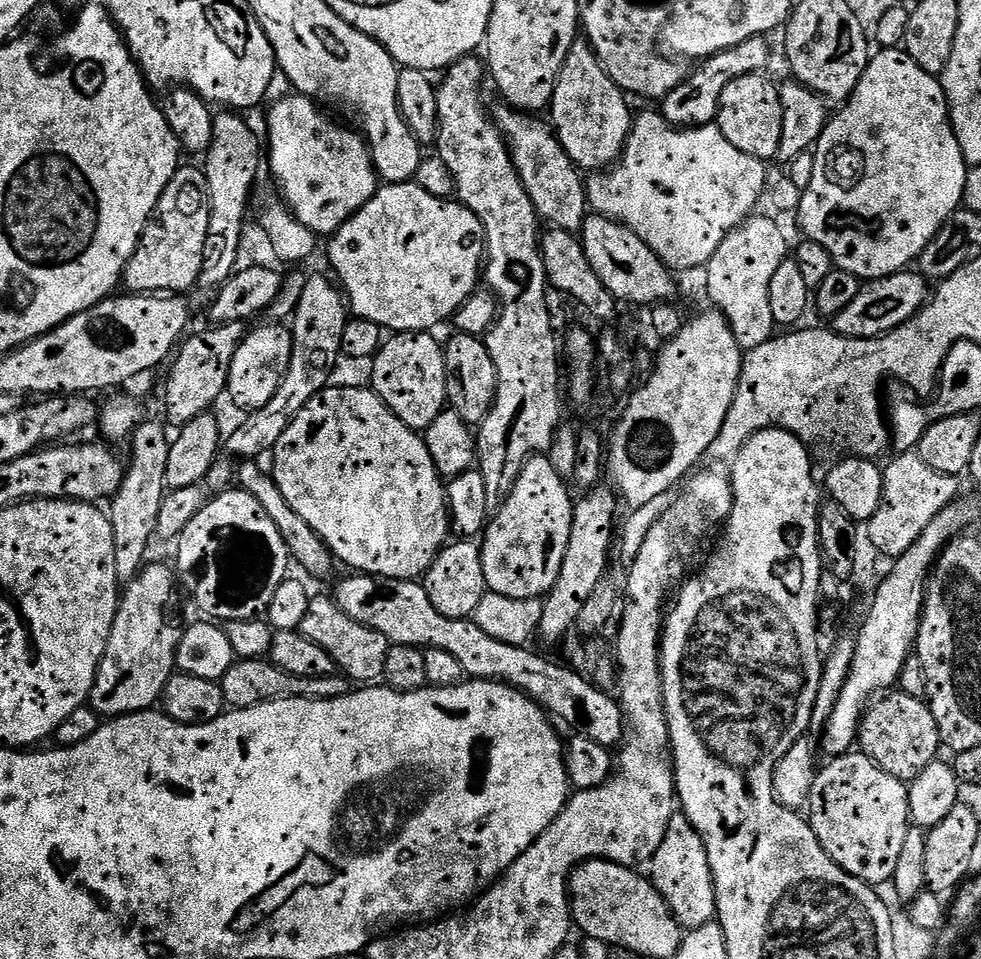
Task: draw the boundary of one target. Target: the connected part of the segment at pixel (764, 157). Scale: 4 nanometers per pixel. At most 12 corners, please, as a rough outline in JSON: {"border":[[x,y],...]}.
{"border":[[739,76],[720,95],[730,146],[765,162],[780,154],[779,87]]}

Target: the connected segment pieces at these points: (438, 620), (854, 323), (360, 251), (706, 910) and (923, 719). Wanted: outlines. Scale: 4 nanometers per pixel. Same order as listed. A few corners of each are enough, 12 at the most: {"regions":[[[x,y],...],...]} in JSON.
{"regions":[[[348,575],[336,605],[389,645],[508,685],[524,646],[438,614],[423,583]],[[912,270],[871,281],[830,328],[873,340],[924,307],[930,288]],[[384,186],[328,260],[353,317],[427,332],[477,291],[480,219]],[[672,813],[650,864],[681,929],[717,919],[704,839]],[[908,692],[865,707],[858,744],[910,782],[942,748],[931,707]]]}

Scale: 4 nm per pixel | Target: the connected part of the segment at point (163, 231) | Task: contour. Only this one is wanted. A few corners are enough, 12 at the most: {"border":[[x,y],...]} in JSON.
{"border":[[199,167],[166,186],[124,267],[132,294],[195,289],[208,238]]}

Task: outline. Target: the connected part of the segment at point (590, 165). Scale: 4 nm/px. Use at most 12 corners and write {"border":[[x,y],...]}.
{"border":[[608,73],[612,96],[560,96],[550,124],[575,167],[613,166],[634,112]]}

